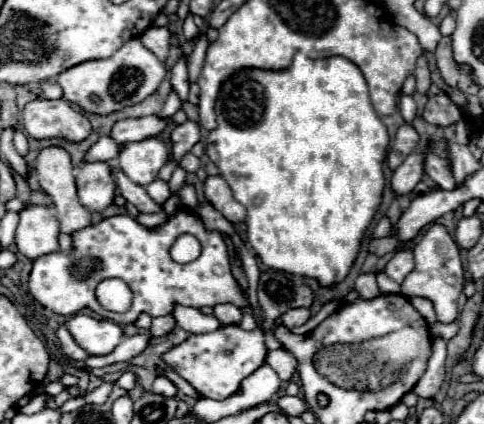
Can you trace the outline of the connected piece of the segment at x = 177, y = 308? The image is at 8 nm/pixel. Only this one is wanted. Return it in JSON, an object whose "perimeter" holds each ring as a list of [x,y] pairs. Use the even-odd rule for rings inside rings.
{"perimeter":[[[175,304],[171,314],[173,314],[177,326],[191,332],[191,334],[213,332],[221,326],[213,316],[203,316],[197,308],[189,308],[189,306],[183,306],[183,304]]]}

